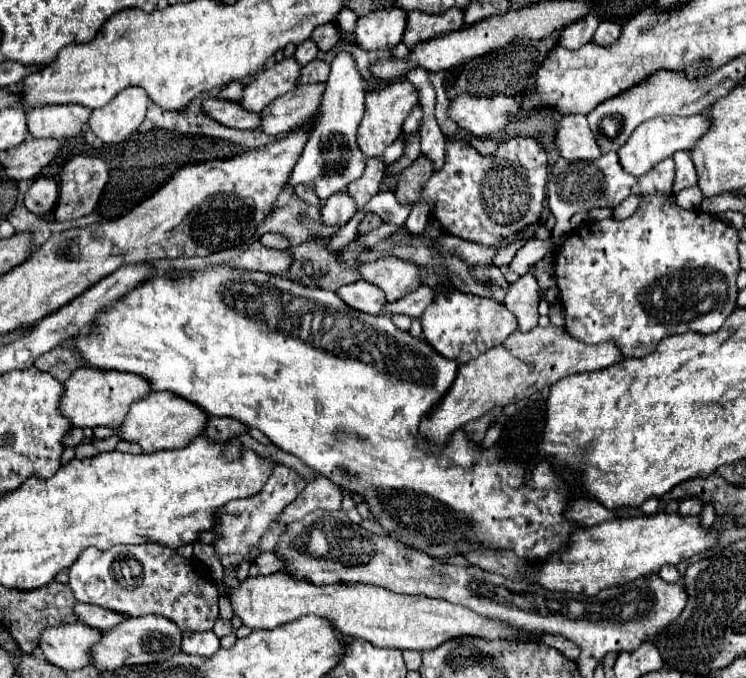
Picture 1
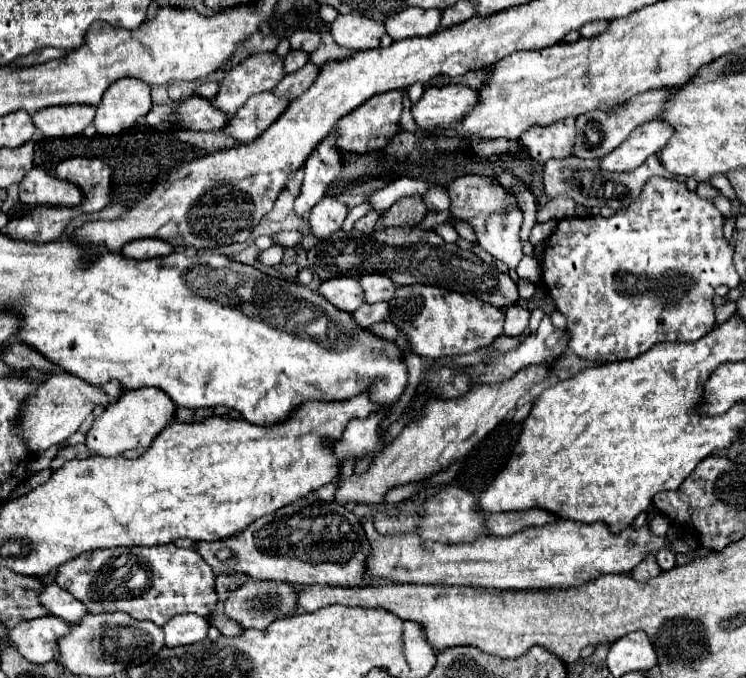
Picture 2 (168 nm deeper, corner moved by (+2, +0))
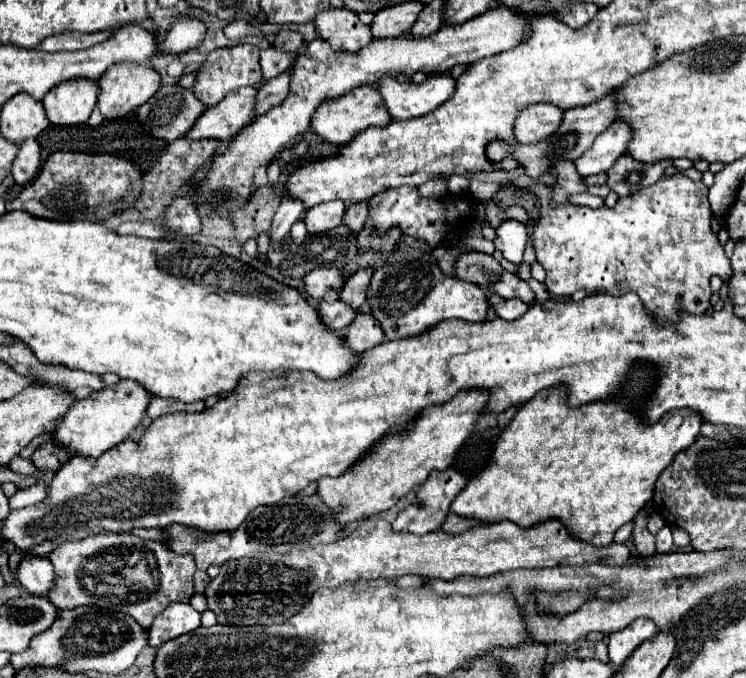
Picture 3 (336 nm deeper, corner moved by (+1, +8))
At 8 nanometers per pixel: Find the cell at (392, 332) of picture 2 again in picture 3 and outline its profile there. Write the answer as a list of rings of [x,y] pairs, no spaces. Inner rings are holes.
[[[361,313],[357,321],[353,321],[353,325],[347,325],[343,331],[343,337],[347,347],[355,353],[361,353],[385,341],[385,333],[381,325],[369,313]]]

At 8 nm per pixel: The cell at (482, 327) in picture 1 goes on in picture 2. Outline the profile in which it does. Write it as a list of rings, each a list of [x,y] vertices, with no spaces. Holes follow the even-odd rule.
[[[410,285],[398,287],[390,305],[390,321],[400,329],[400,333],[408,335],[412,349],[426,359],[472,353],[488,347],[504,331],[504,311],[472,297],[472,293],[456,293],[430,285]]]

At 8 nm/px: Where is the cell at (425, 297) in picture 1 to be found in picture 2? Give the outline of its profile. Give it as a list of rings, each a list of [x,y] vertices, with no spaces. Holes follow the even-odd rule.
[[[388,301],[372,303],[372,305],[364,303],[356,313],[352,313],[354,321],[356,321],[360,327],[364,327],[364,329],[372,327],[374,323],[380,323],[380,321],[388,319],[388,315],[390,315],[390,303],[388,303]]]

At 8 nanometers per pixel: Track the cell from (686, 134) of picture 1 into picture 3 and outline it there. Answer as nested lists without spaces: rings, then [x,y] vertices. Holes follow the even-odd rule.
[[[615,121],[613,125],[609,125],[609,129],[605,129],[605,133],[597,137],[597,141],[593,141],[593,147],[589,147],[581,157],[577,157],[577,161],[573,161],[577,171],[585,177],[607,171],[617,161],[617,157],[625,153],[629,139],[629,125]]]

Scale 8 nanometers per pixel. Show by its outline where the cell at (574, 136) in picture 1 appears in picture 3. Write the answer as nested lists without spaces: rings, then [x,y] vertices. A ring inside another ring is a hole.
[[[529,105],[529,109],[523,109],[517,115],[517,121],[513,125],[513,135],[519,143],[537,143],[559,127],[563,117],[563,111],[555,105]]]

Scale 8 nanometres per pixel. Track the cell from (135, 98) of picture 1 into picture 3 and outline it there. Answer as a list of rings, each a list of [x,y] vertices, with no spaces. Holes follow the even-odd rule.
[[[133,63],[113,65],[105,71],[105,77],[101,77],[101,81],[99,81],[101,91],[99,91],[97,107],[107,119],[123,117],[129,111],[143,105],[145,101],[149,101],[155,95],[155,91],[159,89],[159,85],[161,85],[161,75],[151,65],[133,65]]]

